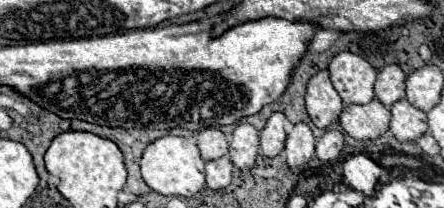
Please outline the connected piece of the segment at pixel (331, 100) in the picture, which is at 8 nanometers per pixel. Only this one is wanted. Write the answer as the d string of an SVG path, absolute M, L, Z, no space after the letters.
M327 69L315 73L309 79L305 101L307 101L307 113L311 121L321 129L327 129L331 123L335 123L345 107L331 83Z

